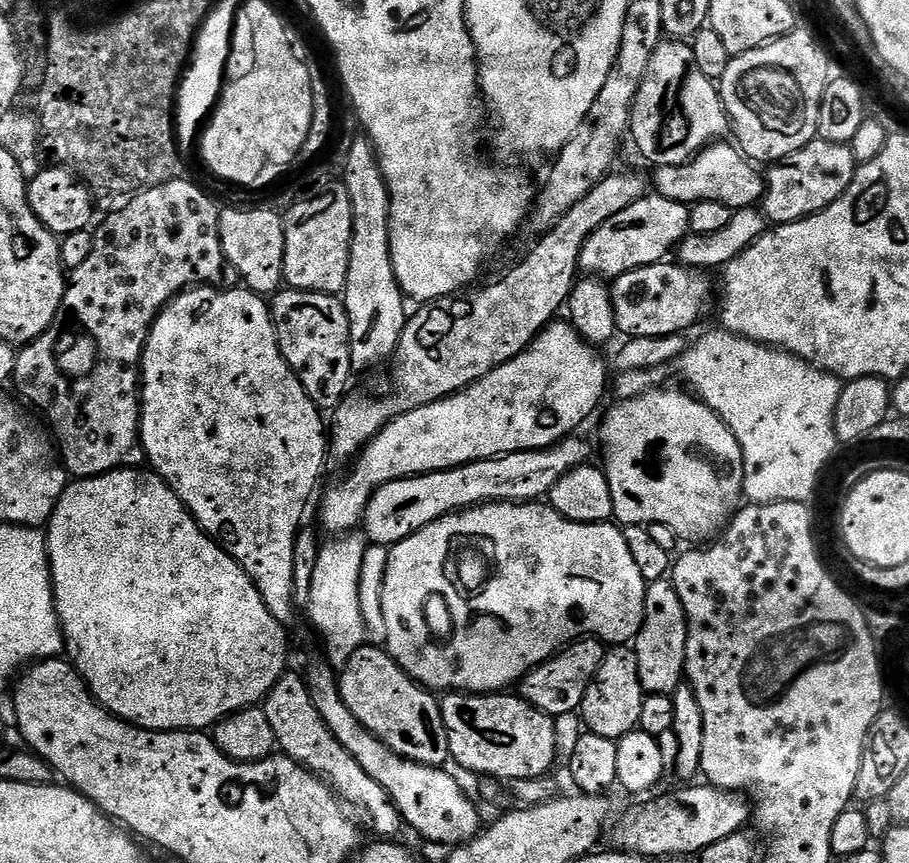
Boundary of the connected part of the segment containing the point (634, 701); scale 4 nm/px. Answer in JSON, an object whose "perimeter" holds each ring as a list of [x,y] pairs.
{"perimeter":[[[612,646],[605,651],[602,662],[586,690],[578,716],[584,719],[583,727],[587,731],[618,741],[628,732],[639,729],[645,695],[642,682],[638,678],[638,658],[635,651],[628,646]]]}

